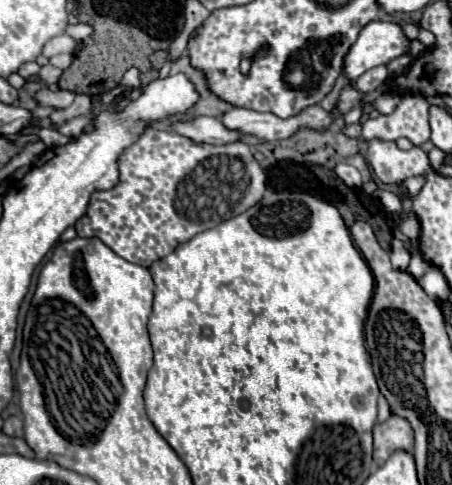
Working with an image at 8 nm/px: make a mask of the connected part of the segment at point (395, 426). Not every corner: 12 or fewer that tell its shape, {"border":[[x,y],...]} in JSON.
{"border":[[390,414],[374,428],[374,462],[382,466],[394,450],[412,452],[414,430]]}

